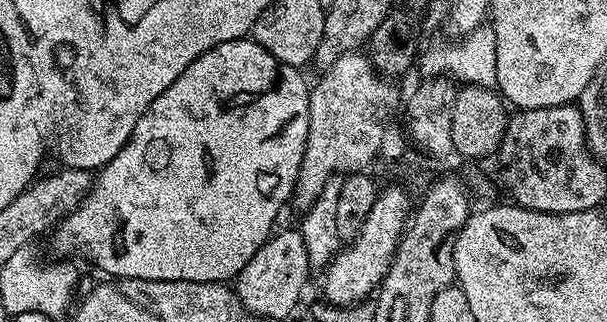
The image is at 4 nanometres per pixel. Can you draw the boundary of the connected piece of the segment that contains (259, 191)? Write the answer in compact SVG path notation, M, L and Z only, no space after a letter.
M253 37L237 38L236 40L228 40L224 44L216 44L216 48L212 48L208 52L204 52L204 56L200 56L196 60L192 60L192 64L188 64L188 68L184 68L184 72L180 72L180 76L176 76L176 80L172 80L172 84L168 84L168 88L164 88L164 92L160 92L160 96L156 96L156 100L152 100L152 104L144 112L144 116L140 116L140 120L136 124L136 128L132 128L132 136L128 136L128 140L124 144L124 148L120 148L120 152L116 152L116 156L112 156L112 160L101 170L97 171L96 177L93 179L90 191L86 194L86 199L73 210L72 213L66 215L57 226L53 227L54 234L54 250L55 255L66 256L62 254L83 254L86 258L91 258L100 269L106 274L115 274L118 280L124 278L139 278L140 280L196 280L197 282L225 282L237 279L238 273L244 268L244 264L248 264L248 260L252 260L252 256L256 256L258 249L266 243L275 233L276 225L274 221L278 218L278 213L282 210L285 202L291 201L294 193L294 185L298 179L298 169L304 160L304 148L308 140L308 104L310 103L310 86L308 82L302 79L303 71L297 66L289 66L280 60L276 60L276 56L272 56L272 52L268 52L264 48L260 48L260 44L255 42Z

